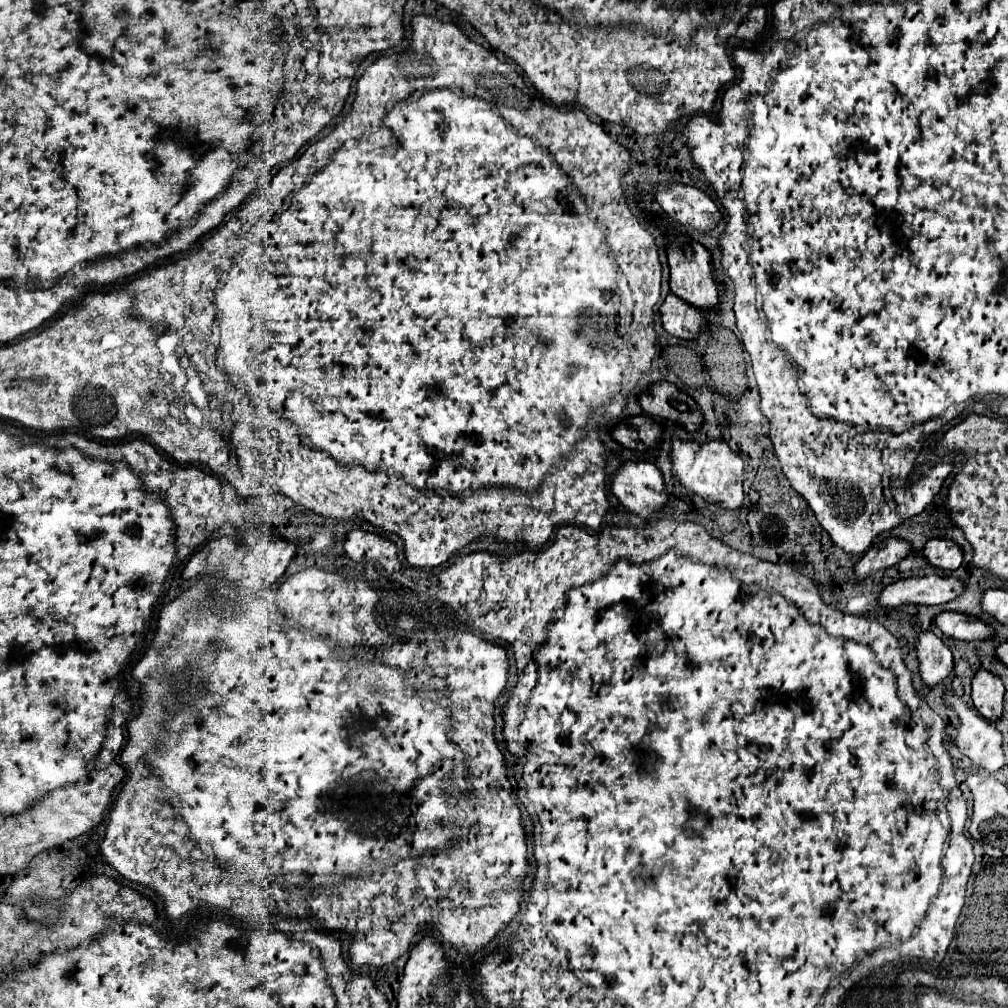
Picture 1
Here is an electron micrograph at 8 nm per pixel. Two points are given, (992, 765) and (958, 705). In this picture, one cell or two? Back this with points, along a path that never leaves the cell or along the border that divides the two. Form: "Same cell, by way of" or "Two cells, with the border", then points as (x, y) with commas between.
Same cell, by way of (983, 756), (970, 733)

